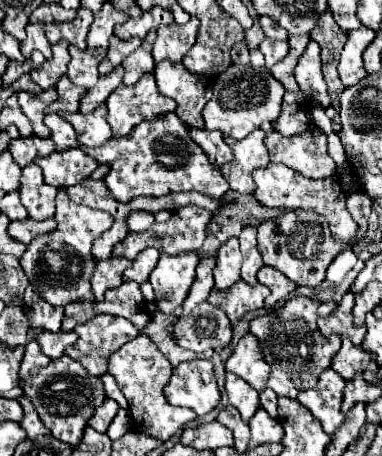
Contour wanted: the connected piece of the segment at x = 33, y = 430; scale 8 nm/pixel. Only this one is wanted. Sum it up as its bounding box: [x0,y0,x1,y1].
[18,396,50,440]

